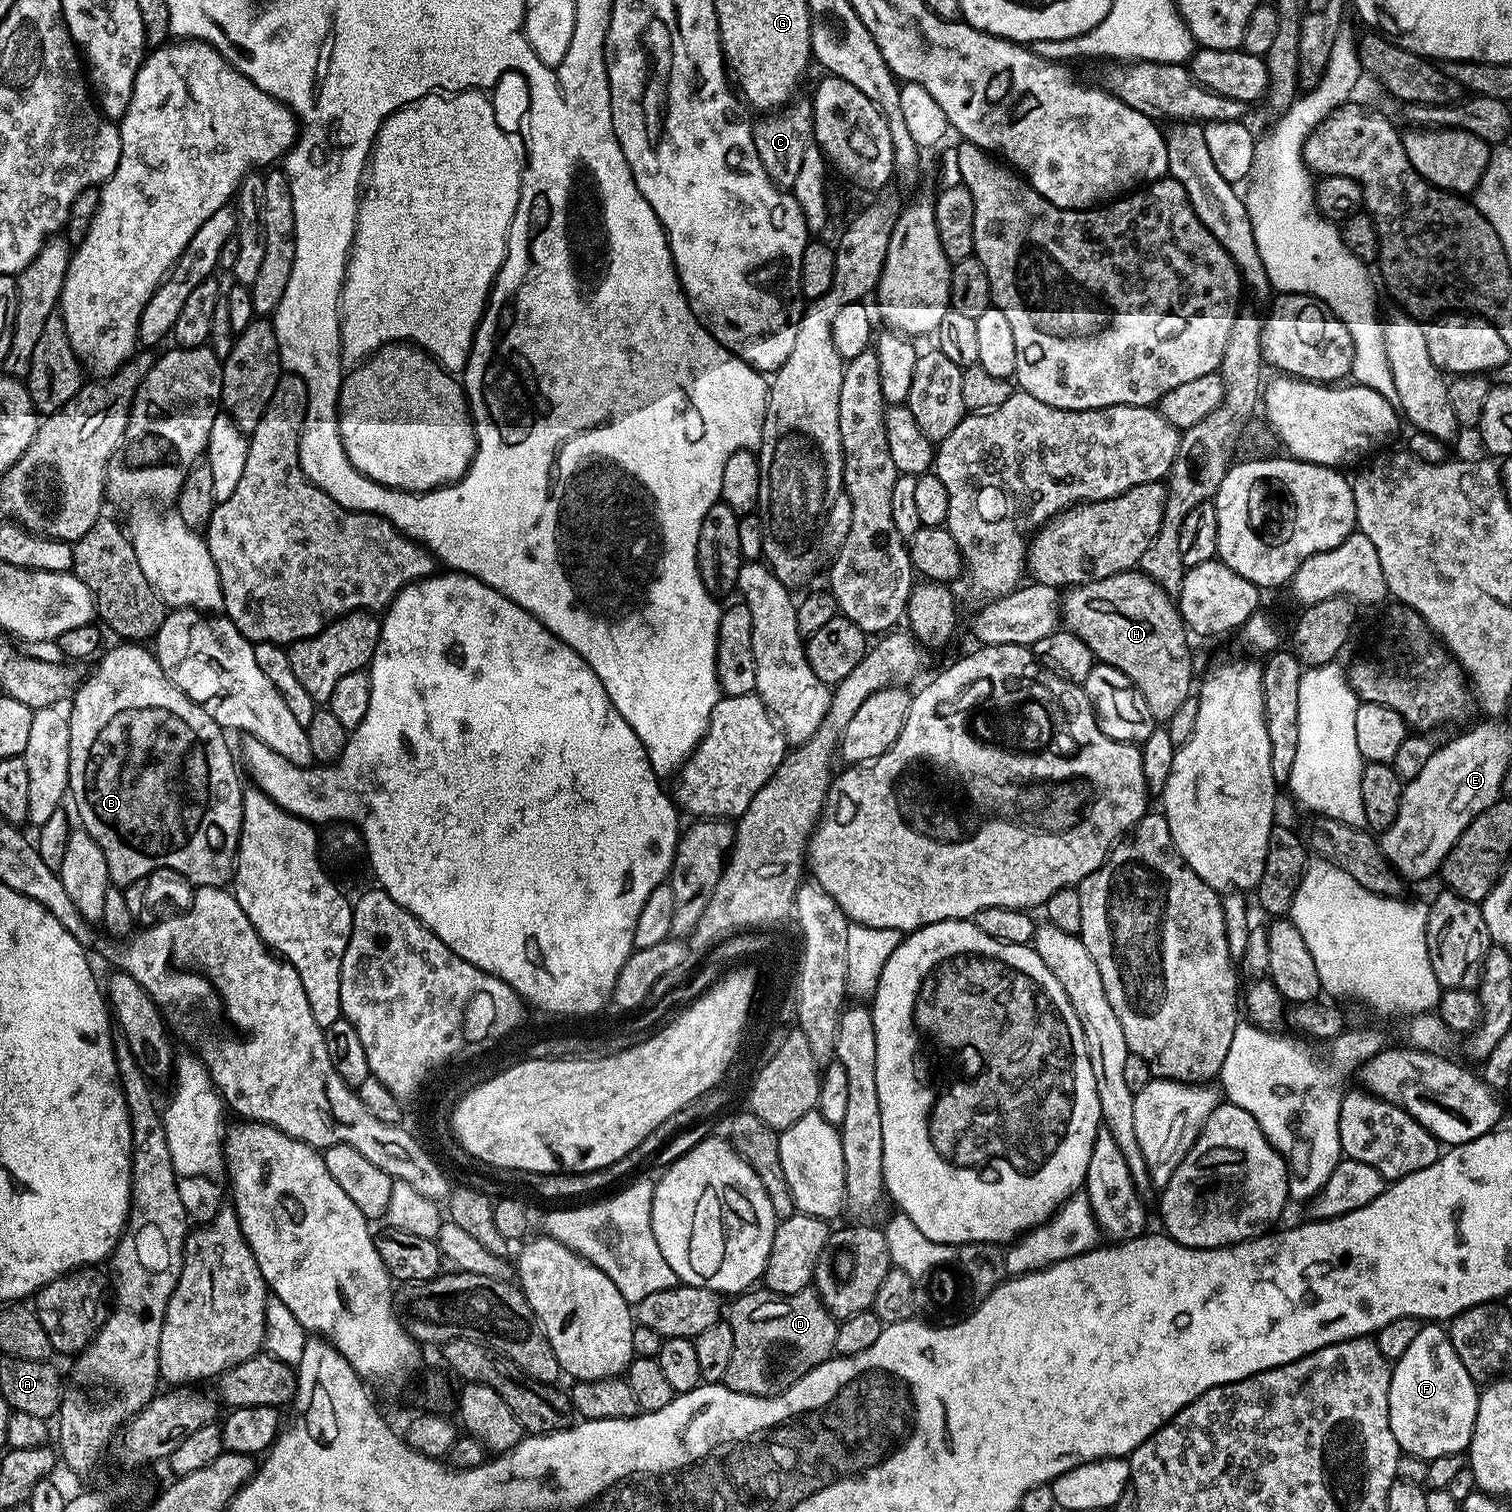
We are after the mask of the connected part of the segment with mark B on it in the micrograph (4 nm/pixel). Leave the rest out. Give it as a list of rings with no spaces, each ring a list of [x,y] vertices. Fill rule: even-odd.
[[[120,642],[117,648],[95,661],[96,669],[83,677],[82,683],[70,701],[68,725],[70,726],[70,770],[68,771],[68,790],[70,800],[76,803],[76,812],[80,815],[83,831],[89,832],[106,854],[108,879],[113,885],[126,886],[146,874],[159,868],[169,868],[183,876],[192,886],[224,886],[233,879],[236,867],[236,847],[240,841],[240,823],[244,809],[244,788],[240,776],[236,773],[236,764],[232,761],[232,752],[228,749],[225,729],[202,704],[196,704],[182,690],[170,682],[155,655],[148,652],[143,643]]]

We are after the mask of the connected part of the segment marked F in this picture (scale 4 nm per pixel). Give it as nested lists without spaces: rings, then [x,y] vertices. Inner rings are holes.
[[[1436,1322],[1421,1326],[1418,1338],[1414,1338],[1406,1354],[1395,1361],[1390,1378],[1390,1430],[1394,1430],[1401,1453],[1430,1461],[1446,1454],[1464,1452],[1474,1430],[1477,1395],[1477,1381],[1472,1380],[1466,1366],[1462,1366],[1462,1358],[1458,1358],[1447,1331]]]

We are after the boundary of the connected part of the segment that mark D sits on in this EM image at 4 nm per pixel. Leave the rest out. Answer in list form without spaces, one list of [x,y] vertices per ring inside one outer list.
[[[809,1286],[803,1288],[798,1294],[790,1294],[783,1296],[777,1292],[769,1292],[767,1290],[749,1290],[747,1292],[739,1293],[735,1297],[736,1300],[732,1304],[732,1309],[727,1309],[726,1319],[730,1330],[734,1330],[734,1354],[730,1354],[730,1366],[726,1366],[726,1374],[723,1378],[723,1384],[730,1390],[734,1390],[738,1394],[750,1394],[751,1396],[776,1396],[780,1392],[785,1392],[790,1386],[794,1386],[794,1382],[798,1382],[798,1378],[802,1378],[806,1374],[810,1374],[810,1370],[814,1370],[822,1362],[831,1360],[834,1355],[834,1334],[836,1333],[836,1325],[838,1323],[836,1317],[828,1312],[828,1307],[824,1305],[820,1295],[817,1294],[815,1287]]]

